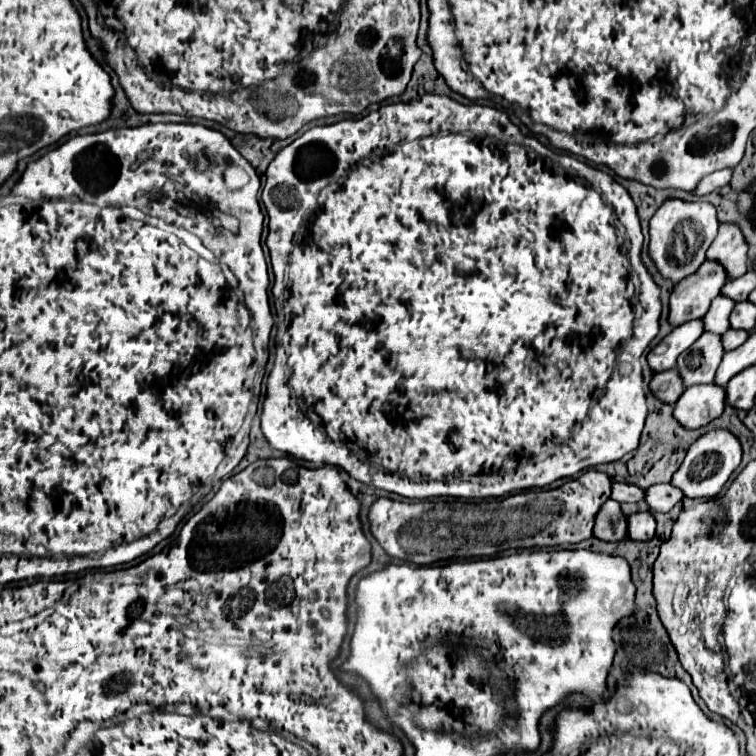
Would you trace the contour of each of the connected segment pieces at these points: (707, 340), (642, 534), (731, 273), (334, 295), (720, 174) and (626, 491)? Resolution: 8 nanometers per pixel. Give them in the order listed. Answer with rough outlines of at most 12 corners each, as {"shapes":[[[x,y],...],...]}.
{"shapes":[[[703,333],[677,359],[685,387],[711,383],[723,359],[719,335]],[[649,511],[627,515],[627,537],[649,541],[655,517]],[[719,225],[707,259],[727,279],[749,271],[747,243],[737,225]],[[423,95],[267,167],[267,441],[407,499],[619,461],[611,175]],[[729,169],[705,175],[693,195],[705,197],[725,187],[731,179]],[[613,483],[611,499],[639,503],[645,491],[629,483]]]}

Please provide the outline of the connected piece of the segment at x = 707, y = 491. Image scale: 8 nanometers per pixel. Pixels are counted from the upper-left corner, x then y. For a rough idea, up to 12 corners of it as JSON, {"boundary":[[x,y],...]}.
{"boundary":[[709,431],[687,451],[671,485],[713,499],[741,463],[729,431]]}

